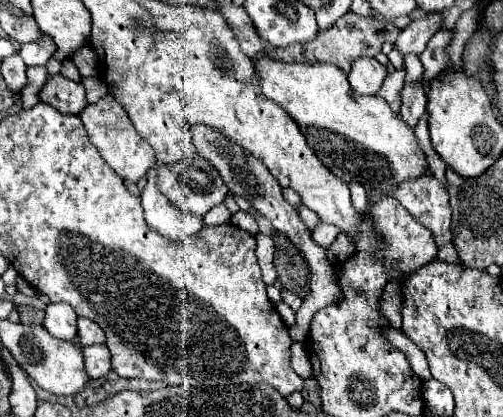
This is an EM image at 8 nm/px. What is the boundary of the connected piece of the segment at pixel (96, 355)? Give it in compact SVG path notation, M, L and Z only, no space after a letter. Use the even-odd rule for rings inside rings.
M90 345L84 347L84 365L86 365L86 373L92 379L100 379L104 375L108 375L112 371L110 367L110 351L106 345Z

